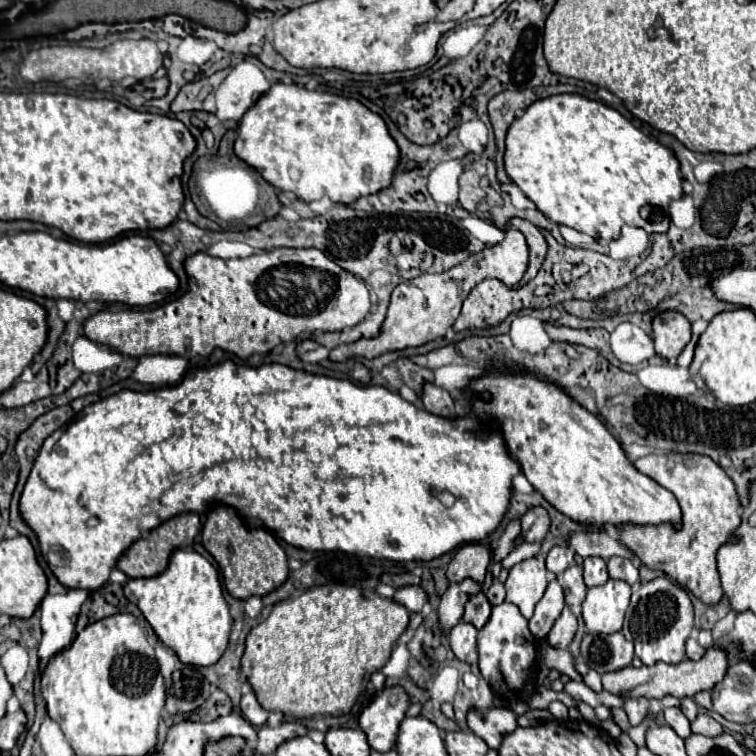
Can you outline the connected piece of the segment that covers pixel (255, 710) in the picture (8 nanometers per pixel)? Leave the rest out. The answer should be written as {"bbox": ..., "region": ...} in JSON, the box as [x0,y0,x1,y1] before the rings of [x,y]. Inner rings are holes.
{"bbox":[240,691,272,733],"region":[[[250,691],[246,695],[242,695],[242,701],[240,701],[240,709],[242,709],[242,715],[246,717],[246,721],[250,721],[252,725],[264,725],[266,731],[270,733],[272,729],[266,725],[266,719],[268,719],[268,711],[258,703],[256,699],[256,693]]]}

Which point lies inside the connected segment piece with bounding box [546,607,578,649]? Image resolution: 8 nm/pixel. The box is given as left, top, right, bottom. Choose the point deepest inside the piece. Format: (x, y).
(560, 635)

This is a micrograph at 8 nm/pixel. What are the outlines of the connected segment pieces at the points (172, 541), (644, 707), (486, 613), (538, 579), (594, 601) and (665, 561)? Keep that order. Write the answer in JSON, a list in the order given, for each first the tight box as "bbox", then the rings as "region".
[{"bbox":[116,513,200,577],"region":[[[196,513],[176,515],[168,521],[164,521],[160,527],[152,529],[148,537],[140,537],[138,541],[134,541],[128,547],[128,551],[118,559],[116,567],[120,571],[124,571],[128,577],[154,577],[154,575],[160,575],[168,565],[170,553],[174,549],[182,549],[182,547],[190,545],[194,541],[194,537],[198,535],[198,531],[200,531],[200,519],[198,519]]]},{"bbox":[624,697,648,725],"region":[[[640,697],[640,699],[626,699],[624,701],[624,711],[630,719],[630,725],[640,725],[642,719],[648,713],[648,699]]]},{"bbox":[464,593,490,629],"region":[[[478,593],[478,595],[470,597],[470,601],[466,603],[464,621],[474,625],[476,629],[482,629],[482,625],[488,621],[488,617],[490,617],[490,603],[488,603],[486,595]]]},{"bbox":[506,555,546,619],"region":[[[536,555],[510,569],[506,579],[506,601],[514,603],[520,609],[522,617],[530,619],[536,603],[546,591],[546,585],[544,555]]]},{"bbox":[582,579,632,633],"region":[[[608,579],[604,585],[590,587],[582,603],[582,617],[592,633],[616,633],[622,629],[630,605],[632,587],[626,581]]]},{"bbox":[618,453,740,605],"region":[[[652,453],[652,455],[640,457],[638,461],[634,461],[634,467],[644,475],[654,475],[656,483],[660,483],[662,487],[666,487],[668,491],[672,491],[676,495],[680,509],[682,509],[682,523],[680,523],[680,527],[674,527],[672,523],[660,523],[660,525],[622,523],[622,525],[618,525],[620,543],[626,549],[630,549],[642,561],[642,565],[646,565],[652,571],[664,571],[680,587],[692,591],[692,595],[696,595],[704,605],[720,603],[722,587],[720,587],[720,577],[718,577],[718,569],[716,569],[716,551],[720,545],[724,545],[728,541],[736,541],[736,537],[732,537],[732,533],[740,525],[740,515],[738,515],[740,503],[738,503],[736,487],[734,487],[732,479],[724,473],[724,469],[720,465],[716,465],[716,461],[712,461],[710,457],[704,457],[700,453],[672,453],[672,457],[664,455],[664,453]]]}]

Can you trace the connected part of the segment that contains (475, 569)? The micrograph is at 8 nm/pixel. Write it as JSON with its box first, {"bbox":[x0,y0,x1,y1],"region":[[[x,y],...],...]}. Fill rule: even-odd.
{"bbox":[446,543,490,583],"region":[[[468,543],[458,549],[446,569],[446,577],[452,583],[460,583],[466,577],[482,583],[486,567],[490,563],[490,549],[482,543]]]}

